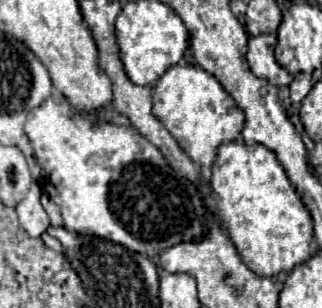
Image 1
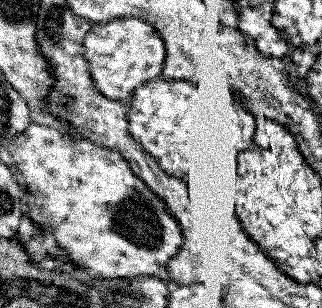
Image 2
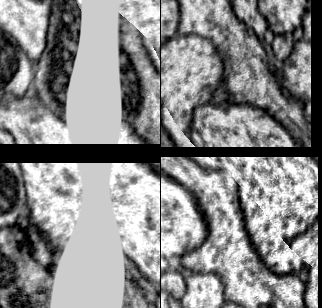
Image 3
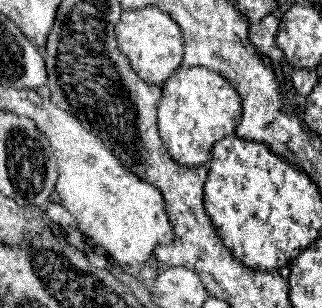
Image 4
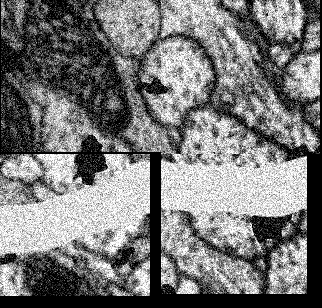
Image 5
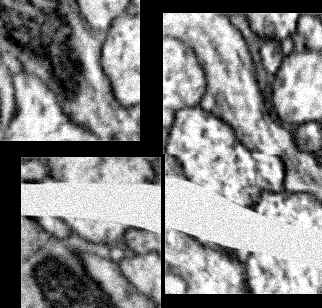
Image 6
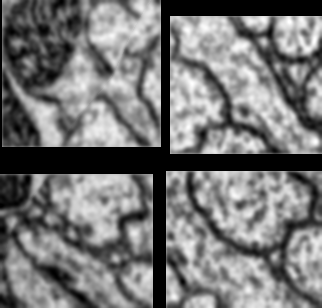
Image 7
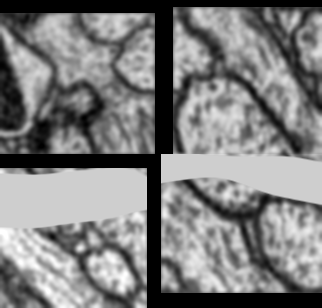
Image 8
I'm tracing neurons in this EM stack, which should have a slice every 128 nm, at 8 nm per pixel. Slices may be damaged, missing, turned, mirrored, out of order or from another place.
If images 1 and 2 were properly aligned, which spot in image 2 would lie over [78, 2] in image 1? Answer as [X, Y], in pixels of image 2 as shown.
[45, 27]

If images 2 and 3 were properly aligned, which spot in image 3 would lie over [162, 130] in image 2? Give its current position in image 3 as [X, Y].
[173, 88]

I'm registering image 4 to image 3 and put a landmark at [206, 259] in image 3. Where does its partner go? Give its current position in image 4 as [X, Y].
[188, 257]

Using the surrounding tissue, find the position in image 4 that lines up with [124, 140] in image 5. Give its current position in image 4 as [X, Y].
[146, 187]

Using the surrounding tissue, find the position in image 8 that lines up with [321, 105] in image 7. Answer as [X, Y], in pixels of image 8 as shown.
[309, 54]

